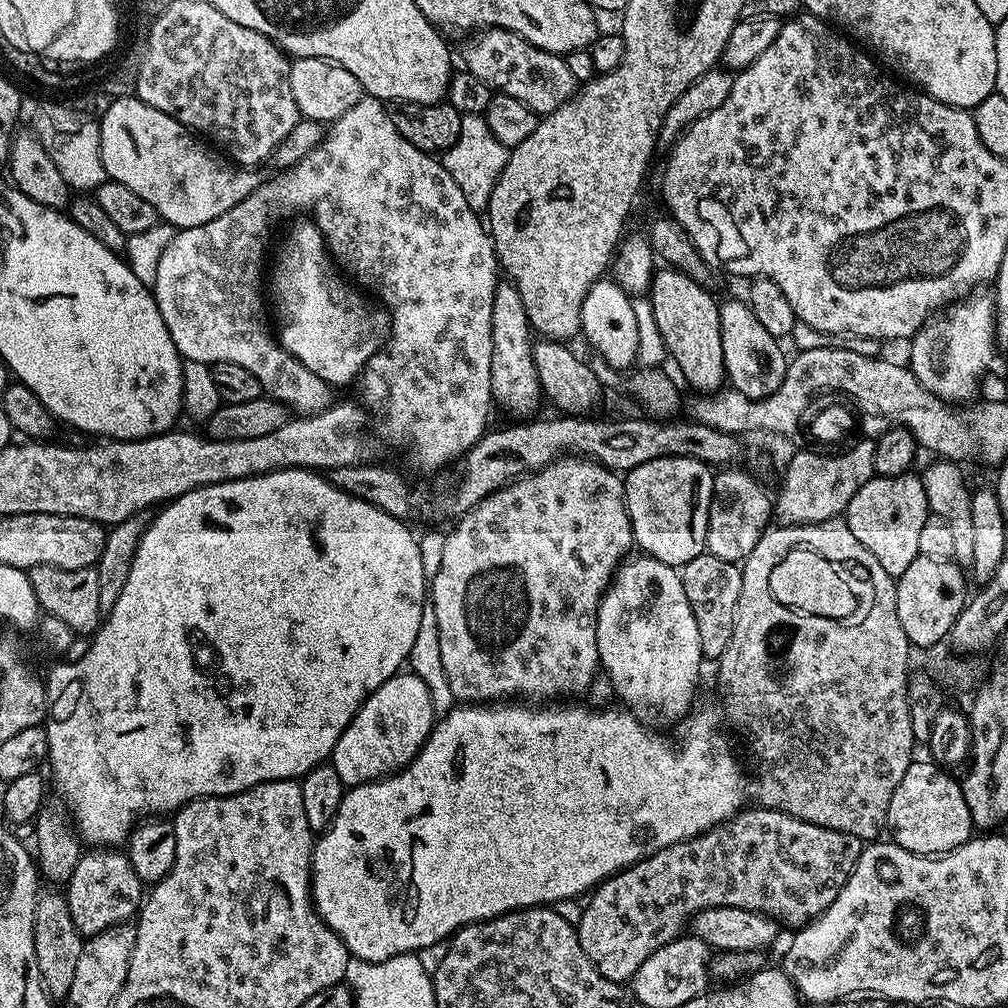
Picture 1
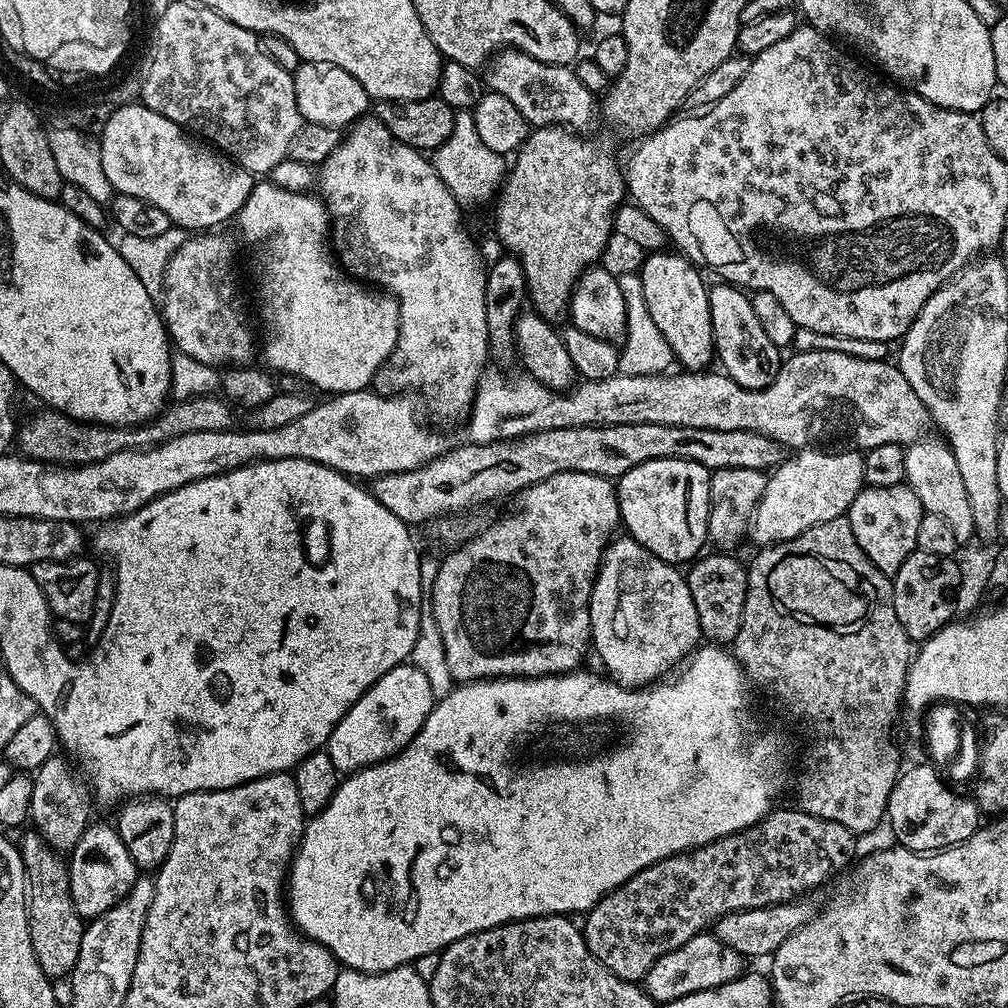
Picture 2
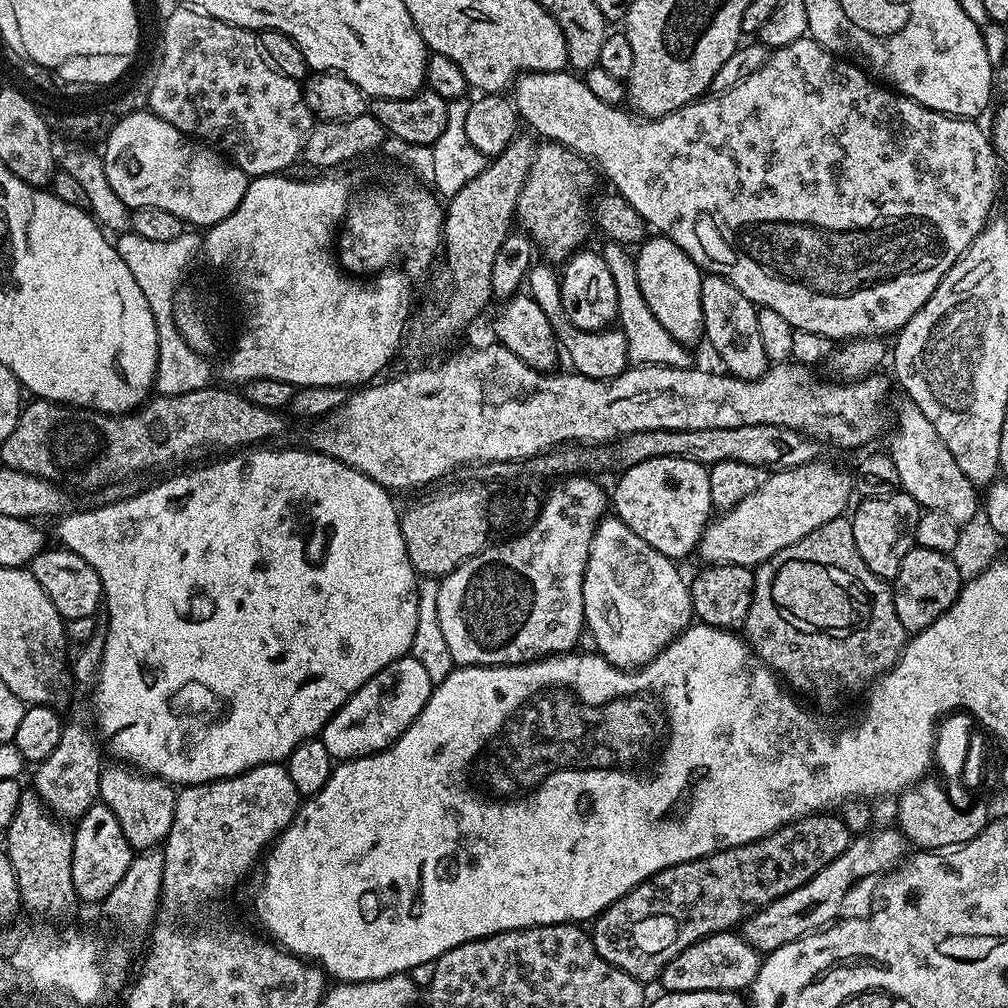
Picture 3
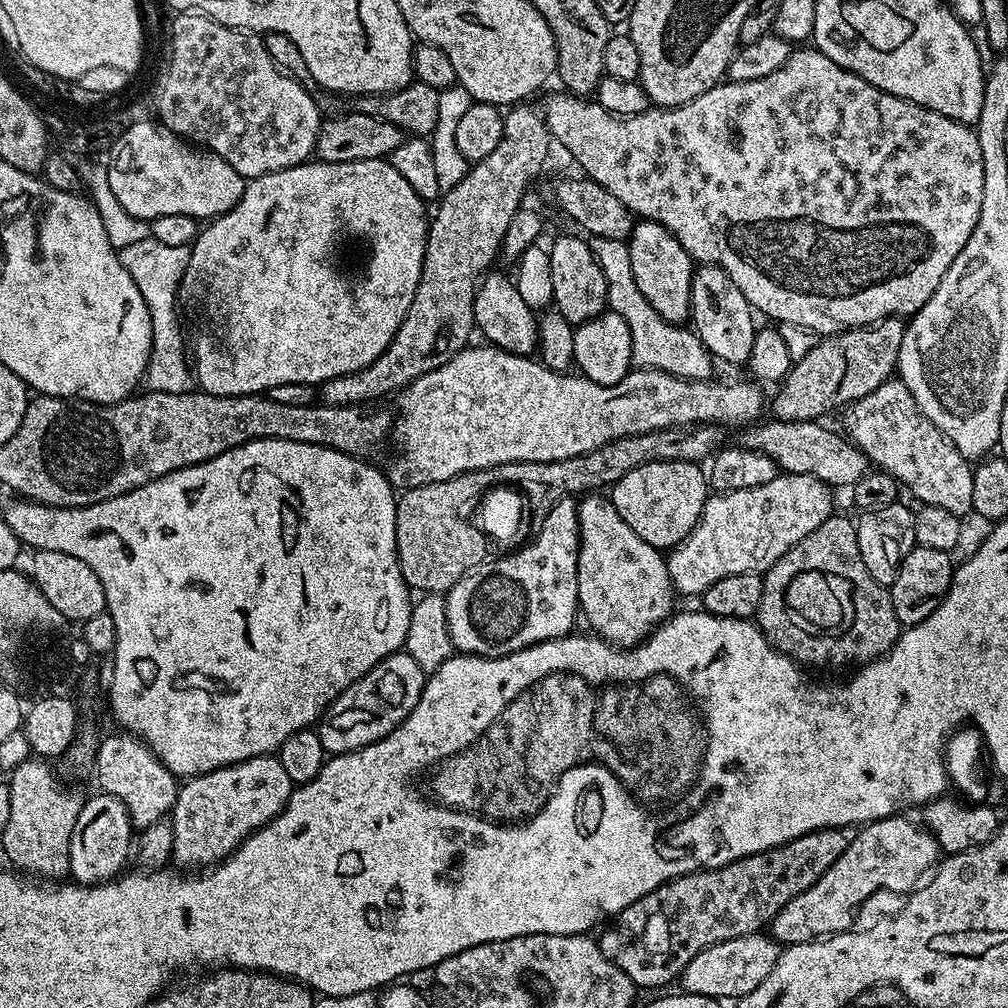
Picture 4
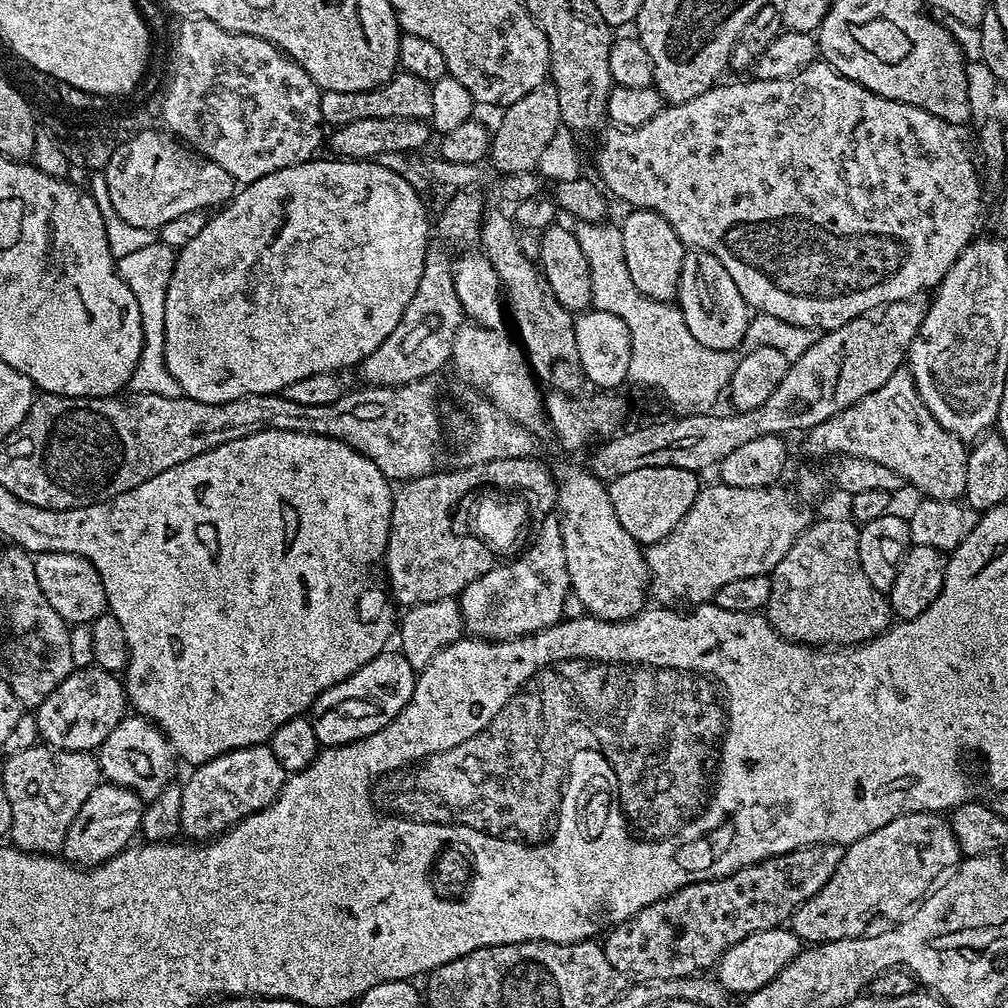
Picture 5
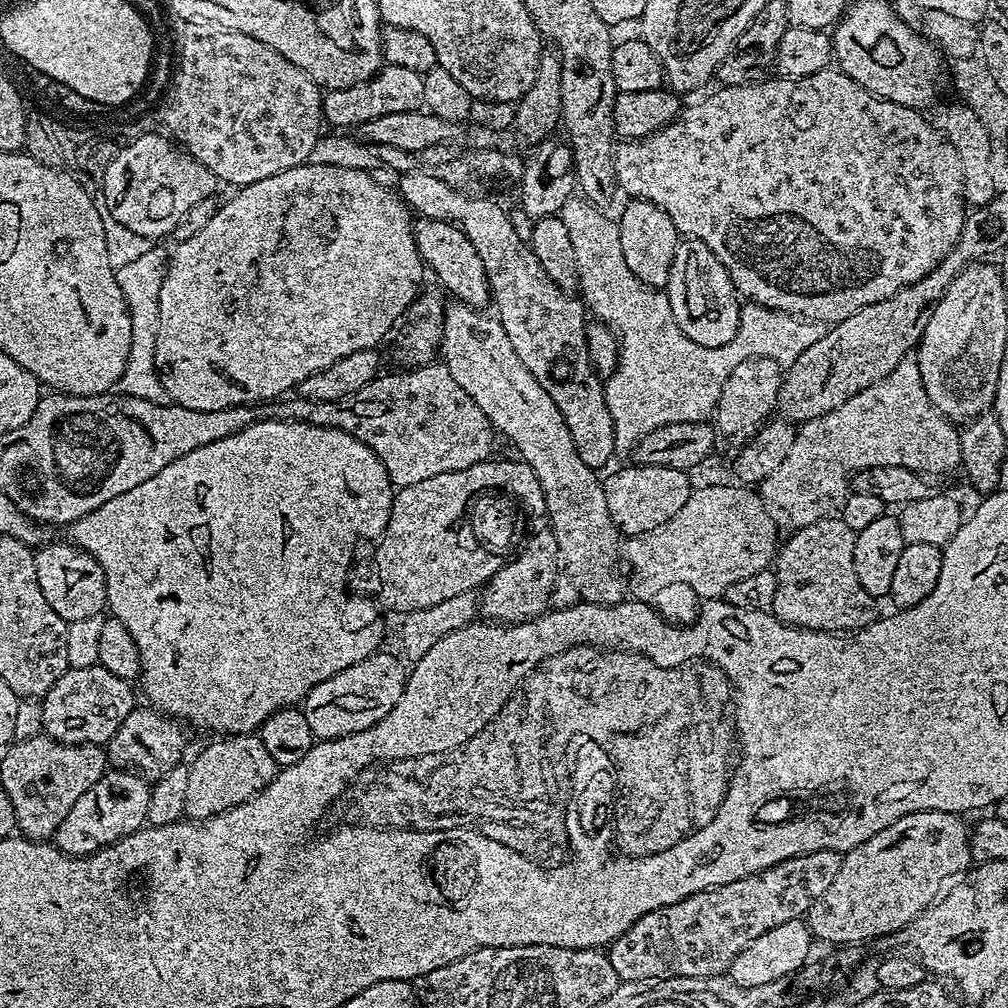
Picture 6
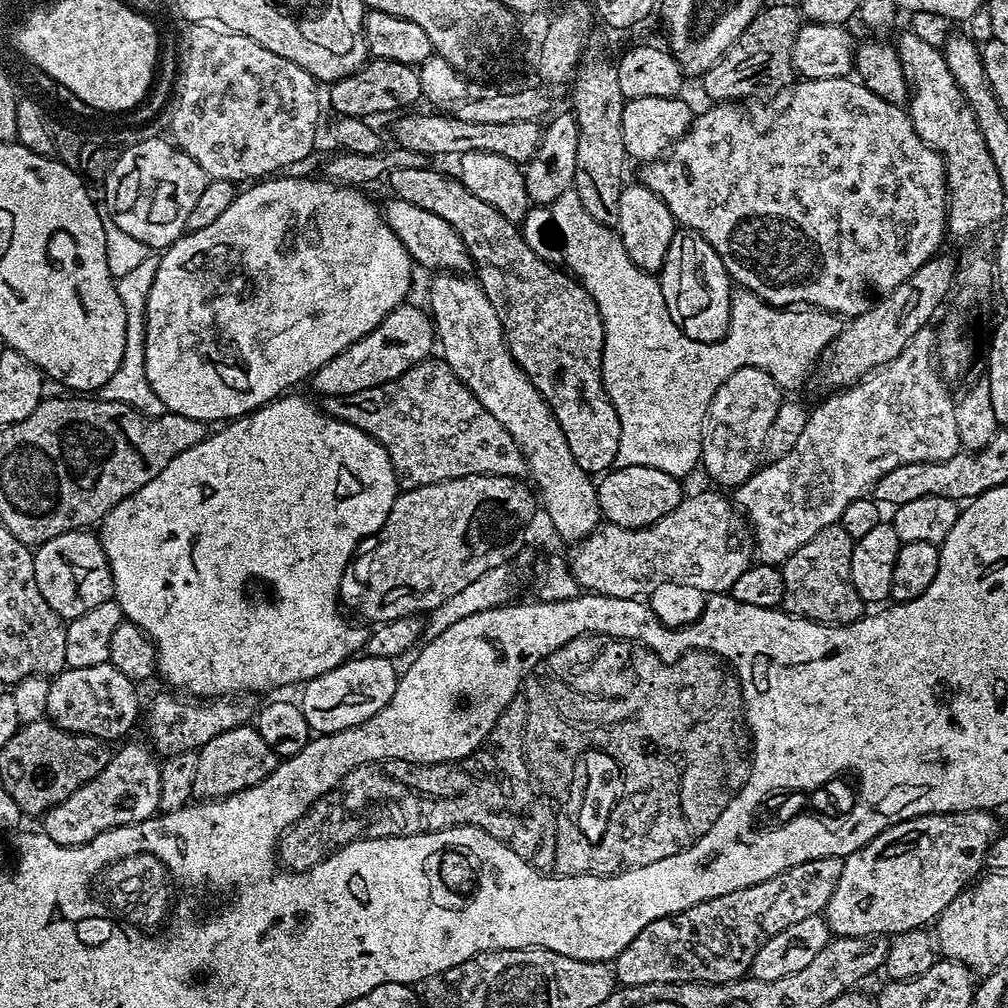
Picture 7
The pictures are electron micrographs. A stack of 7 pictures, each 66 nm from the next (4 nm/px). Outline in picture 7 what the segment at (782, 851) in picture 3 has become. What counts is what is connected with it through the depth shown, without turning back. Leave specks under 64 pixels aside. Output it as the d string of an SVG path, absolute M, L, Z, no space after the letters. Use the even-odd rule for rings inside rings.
M839 856L814 858L810 862L790 866L782 870L782 874L774 874L774 878L766 878L766 882L758 882L730 894L718 894L718 898L698 902L684 912L675 912L673 916L663 916L650 922L650 926L641 930L638 938L634 938L634 942L630 942L630 946L616 956L614 971L617 981L623 986L638 986L650 982L725 984L745 979L756 952L770 938L774 938L774 934L786 930L786 926L794 926L794 922L802 922L802 918L823 913L830 902L830 894L834 894L834 886L838 886L838 878L842 878L843 865L844 861Z

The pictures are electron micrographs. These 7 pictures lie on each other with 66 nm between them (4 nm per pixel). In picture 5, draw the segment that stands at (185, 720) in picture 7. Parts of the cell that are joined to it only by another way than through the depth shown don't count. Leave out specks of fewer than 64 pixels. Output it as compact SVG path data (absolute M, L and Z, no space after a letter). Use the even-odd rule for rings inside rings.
M126 714L110 734L106 734L106 742L98 749L100 775L107 783L129 788L145 802L158 798L162 790L170 783L168 771L172 768L174 753L167 736L145 716Z

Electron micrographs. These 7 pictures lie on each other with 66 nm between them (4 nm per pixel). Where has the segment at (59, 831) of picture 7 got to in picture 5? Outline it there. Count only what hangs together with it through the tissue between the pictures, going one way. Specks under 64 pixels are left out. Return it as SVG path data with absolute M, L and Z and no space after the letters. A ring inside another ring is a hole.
M102 782L82 802L82 810L78 810L78 818L70 822L70 830L66 830L66 842L62 853L63 859L87 869L104 864L110 858L114 858L119 852L133 843L132 835L135 837L140 830L140 815L144 813L145 801L138 794L134 794L129 788L123 788L117 784Z

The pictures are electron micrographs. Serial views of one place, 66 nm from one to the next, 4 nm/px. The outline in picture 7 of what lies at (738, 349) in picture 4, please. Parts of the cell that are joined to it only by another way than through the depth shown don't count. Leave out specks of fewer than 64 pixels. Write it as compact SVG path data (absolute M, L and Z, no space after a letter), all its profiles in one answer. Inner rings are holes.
M678 230L670 242L670 250L666 250L658 279L670 318L691 340L712 344L724 339L732 317L734 281L706 238L697 232Z

